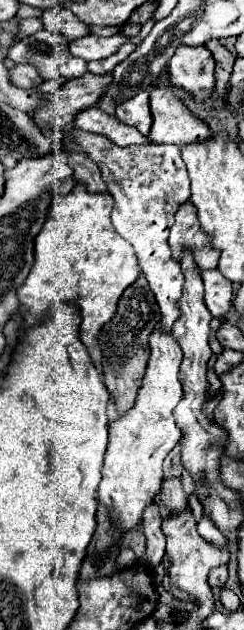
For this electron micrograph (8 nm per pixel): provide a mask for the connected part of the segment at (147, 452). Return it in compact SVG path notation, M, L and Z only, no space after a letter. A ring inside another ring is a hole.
M159 325L149 335L149 363L135 405L117 421L109 423L109 443L103 457L99 501L111 509L113 521L123 529L131 529L141 521L147 505L153 503L163 483L163 459L179 443L181 429L175 423L173 409L183 397L177 379L181 363L181 347L175 337Z

